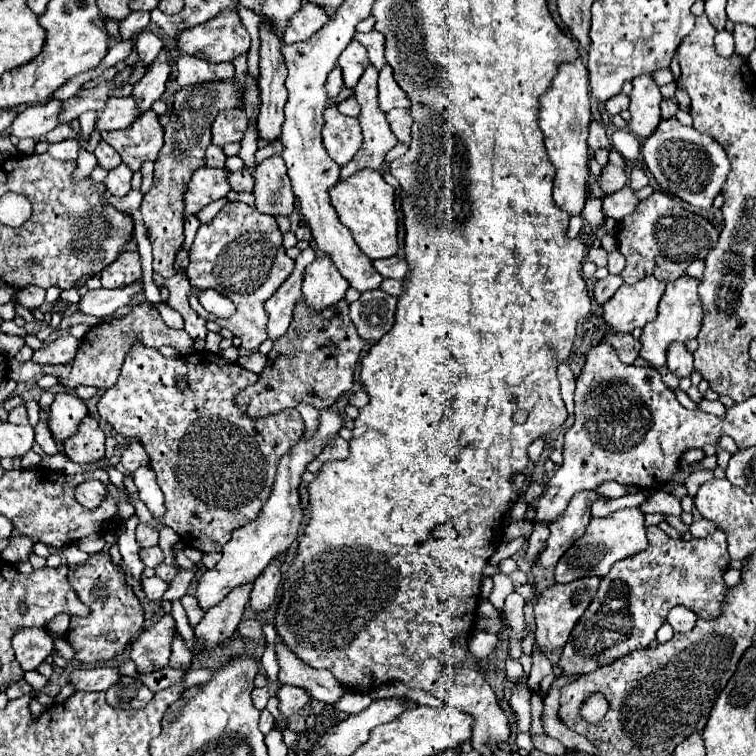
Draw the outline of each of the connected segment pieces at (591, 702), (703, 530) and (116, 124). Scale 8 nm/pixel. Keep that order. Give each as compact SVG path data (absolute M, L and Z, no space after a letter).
M592 693L592 697L588 697L584 701L584 707L582 707L580 715L586 723L598 723L606 715L606 711L608 711L608 701L604 699L604 695L602 693Z
M704 519L694 521L694 523L688 527L688 531L690 531L692 537L706 537L706 533L710 533L712 529L716 529L716 525L712 525L710 521L704 521Z
M132 97L108 99L108 101L106 101L106 107L102 109L102 113L98 113L96 129L98 129L100 133L102 133L102 131L126 129L128 125L132 125L134 119L136 119L136 109L134 109Z

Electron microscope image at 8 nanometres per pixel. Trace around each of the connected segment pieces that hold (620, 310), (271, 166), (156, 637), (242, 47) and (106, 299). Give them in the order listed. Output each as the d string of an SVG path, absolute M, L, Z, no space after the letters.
M644 277L636 285L622 285L614 297L602 305L602 319L614 333L632 333L636 327L644 327L656 319L664 287L656 277Z
M280 155L262 161L254 169L256 211L272 217L290 217L294 213L294 191L286 173L286 163Z
M168 613L132 641L130 659L136 663L136 671L140 675L168 667L172 635L174 635L174 619Z
M228 11L228 13L222 13L220 17L214 17L212 21L200 23L196 27L190 27L190 29L184 29L182 33L178 33L176 47L178 47L180 55L182 53L192 55L192 57L204 59L208 63L224 63L224 61L236 59L238 55L244 55L250 49L250 35L248 35L246 27L242 25L238 13Z
M136 283L128 289L98 289L98 291L88 291L80 303L78 303L78 309L84 313L84 315L90 315L90 317L106 317L106 315L112 315L116 309L128 305L132 301L132 297L136 293L142 291L142 285Z

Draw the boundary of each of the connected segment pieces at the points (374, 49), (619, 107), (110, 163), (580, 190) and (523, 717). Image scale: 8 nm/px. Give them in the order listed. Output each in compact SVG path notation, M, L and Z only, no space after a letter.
M368 31L368 33L356 33L354 39L360 41L368 49L370 65L374 65L380 71L386 65L386 59L384 59L384 35L376 33L376 31Z
M618 93L616 97L608 99L604 107L606 107L606 111L608 111L610 115L618 115L620 111L628 109L628 95L626 95L626 93Z
M102 141L102 143L98 145L98 149L94 151L94 155L96 155L96 159L98 159L98 165L100 165L102 169L106 169L106 171L116 169L116 167L122 163L120 155L118 155L106 141Z
M576 59L560 65L548 91L540 97L538 127L544 135L544 147L550 163L556 169L554 175L554 203L568 215L580 215L586 203L588 185L588 125L590 125L590 95L588 95L588 69Z
M526 685L512 687L510 705L512 705L514 713L518 715L518 729L522 733L528 733L528 729L530 729L530 697L532 697L532 693Z

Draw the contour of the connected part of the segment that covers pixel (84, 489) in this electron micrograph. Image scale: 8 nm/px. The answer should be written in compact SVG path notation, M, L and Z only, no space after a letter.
M84 481L76 489L76 499L80 501L80 505L84 505L88 509L96 509L102 503L104 495L106 495L106 487L100 481Z

